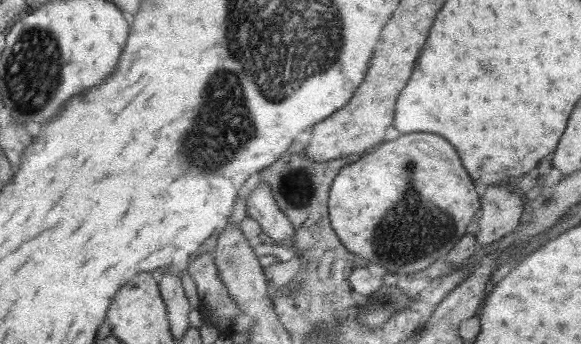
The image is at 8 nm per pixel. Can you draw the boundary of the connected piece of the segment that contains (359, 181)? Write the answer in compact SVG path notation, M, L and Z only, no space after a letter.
M414 132L409 134L401 134L394 141L382 142L371 153L365 153L357 158L351 159L350 162L344 166L332 182L328 211L329 219L331 221L331 227L334 233L338 236L338 239L342 242L344 247L352 252L356 257L364 257L364 260L374 261L374 263L380 263L382 267L386 267L388 271L392 273L408 273L408 269L418 269L420 267L420 275L424 275L424 267L429 267L436 260L440 260L441 257L447 255L458 240L466 234L468 224L474 219L474 214L480 209L480 194L477 188L474 186L472 179L468 175L468 172L462 167L462 162L458 159L458 153L454 146L435 133L426 132Z

